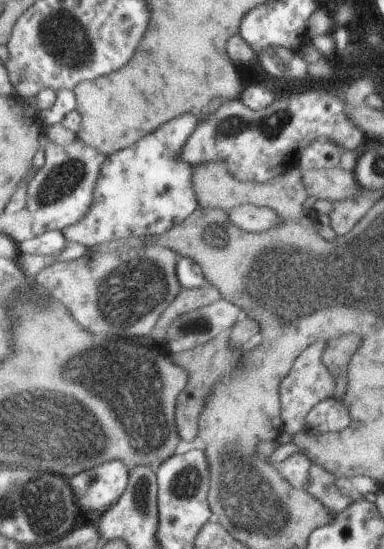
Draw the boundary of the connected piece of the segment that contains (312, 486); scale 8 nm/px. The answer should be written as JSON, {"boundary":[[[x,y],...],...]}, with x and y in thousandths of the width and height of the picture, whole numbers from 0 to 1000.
{"boundary":[[[815,847],[807,862],[807,878],[792,891],[805,894],[805,902],[823,903],[862,936],[880,938],[917,918],[917,911],[880,893],[870,863],[831,847]]]}

